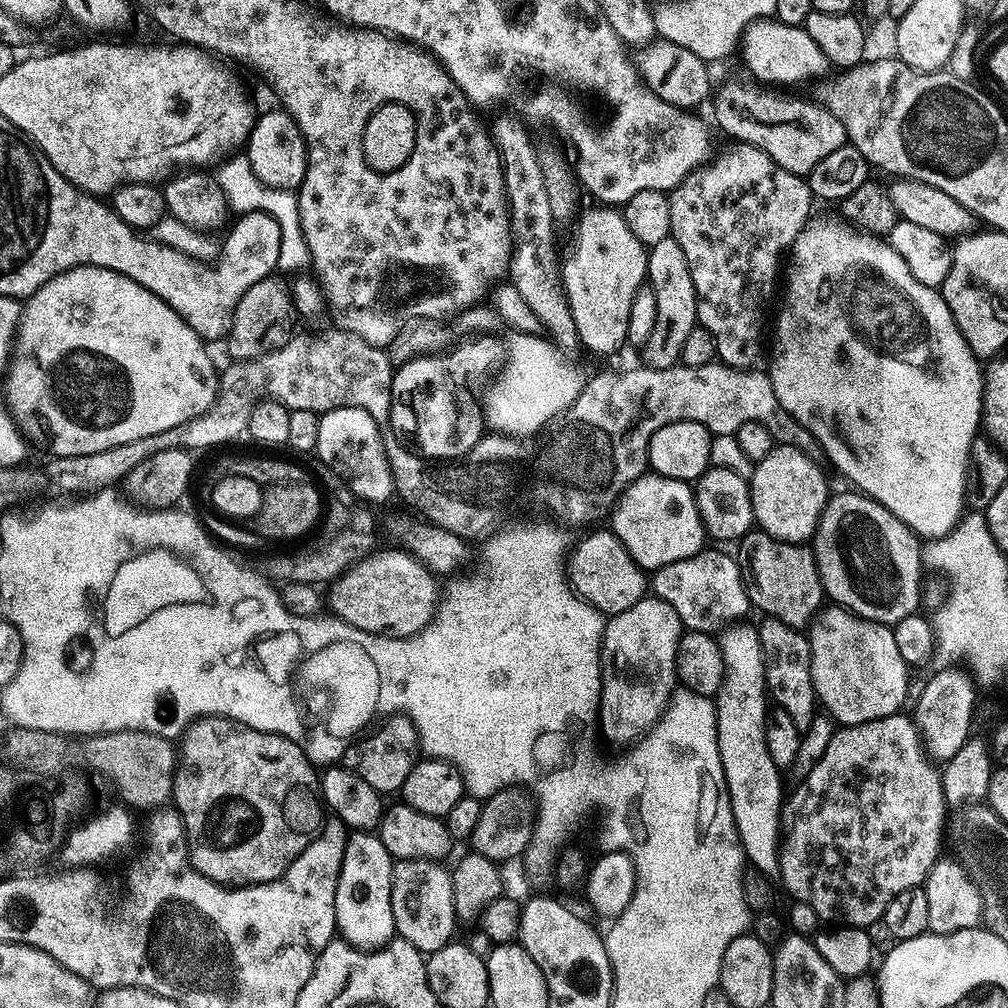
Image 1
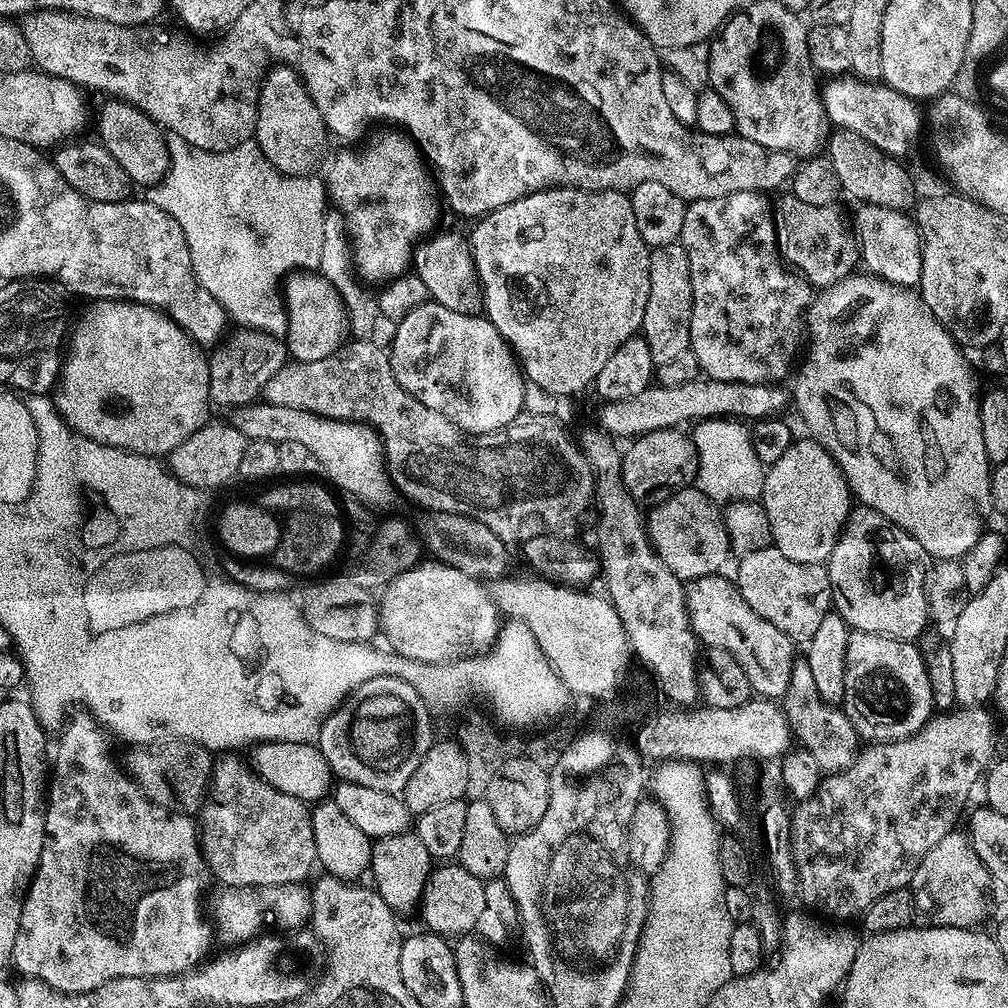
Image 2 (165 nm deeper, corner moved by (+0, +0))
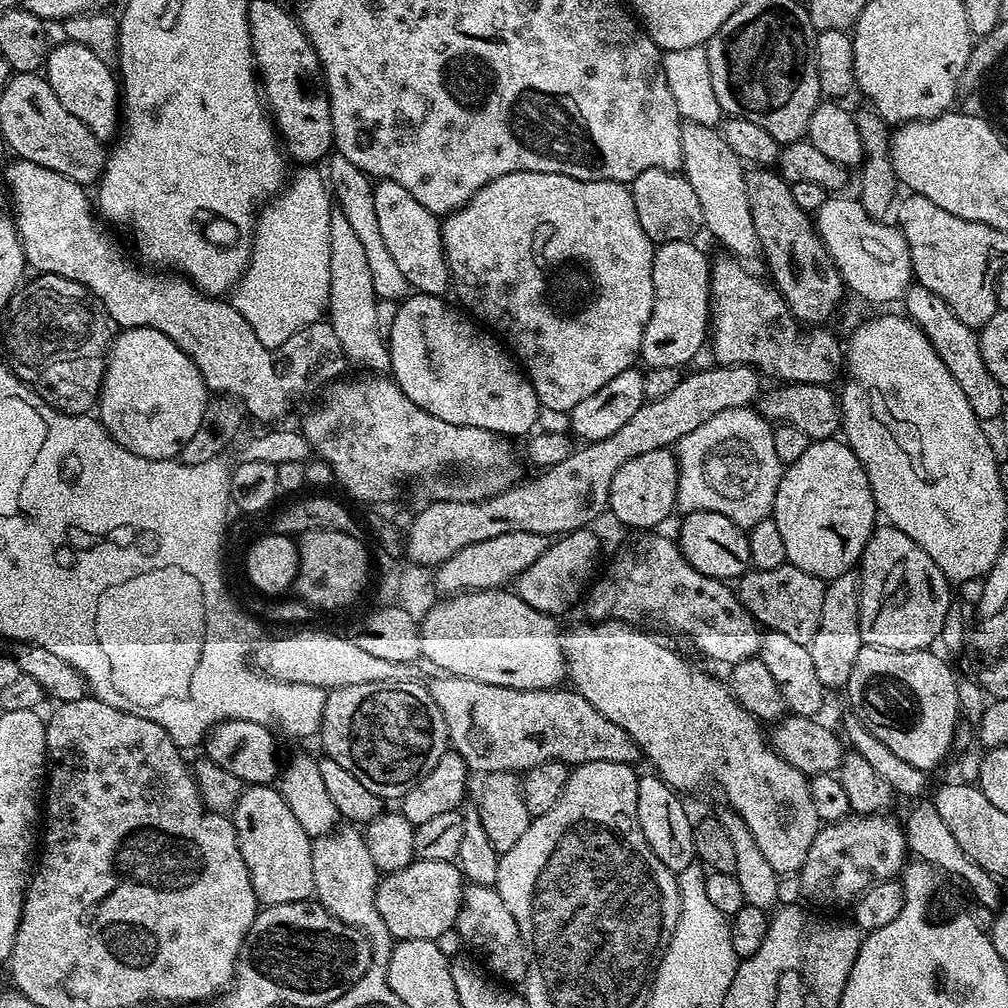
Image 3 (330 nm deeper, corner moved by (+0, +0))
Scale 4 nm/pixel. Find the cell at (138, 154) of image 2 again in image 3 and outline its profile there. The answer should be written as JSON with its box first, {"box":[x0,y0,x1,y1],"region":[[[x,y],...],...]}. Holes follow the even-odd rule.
{"box":[42,43,122,142],"region":[[[61,43],[49,47],[42,69],[50,90],[58,94],[58,102],[62,102],[62,106],[66,106],[66,110],[70,110],[70,114],[74,114],[74,118],[86,125],[101,142],[111,141],[122,124],[122,93],[117,73],[86,46]]]}

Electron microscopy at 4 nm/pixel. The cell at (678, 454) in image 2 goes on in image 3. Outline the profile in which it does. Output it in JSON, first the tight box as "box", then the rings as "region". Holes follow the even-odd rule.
{"box":[607,448,680,529],"region":[[[672,448],[650,450],[646,454],[638,454],[638,458],[630,458],[630,462],[618,466],[618,474],[614,474],[614,478],[610,482],[607,511],[625,529],[659,529],[656,527],[676,508],[679,473],[680,468],[676,465],[676,453]]]}

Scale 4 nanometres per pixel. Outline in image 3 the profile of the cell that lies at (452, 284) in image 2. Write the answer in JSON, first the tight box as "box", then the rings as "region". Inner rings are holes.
{"box":[373,180,451,295],"region":[[[380,180],[373,185],[374,209],[382,239],[408,285],[417,293],[445,295],[451,287],[448,264],[444,260],[444,241],[439,217],[426,210],[408,190],[393,180]]]}

